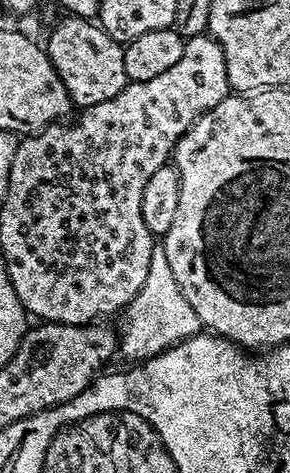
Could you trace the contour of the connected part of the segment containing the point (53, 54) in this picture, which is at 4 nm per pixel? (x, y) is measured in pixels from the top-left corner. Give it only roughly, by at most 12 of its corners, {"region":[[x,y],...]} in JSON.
{"region":[[65,20],[49,60],[70,100],[111,101],[129,82],[124,46],[96,22]]}

